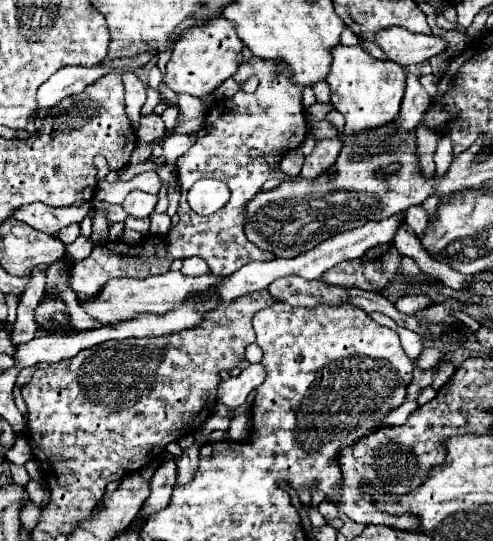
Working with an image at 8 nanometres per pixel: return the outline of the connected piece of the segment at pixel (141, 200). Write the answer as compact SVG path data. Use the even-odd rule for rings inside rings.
M134 189L134 191L130 191L130 193L126 195L126 199L124 199L124 209L126 209L132 217L138 217L138 219L140 219L140 217L148 217L148 215L154 211L156 201L158 201L156 195Z

